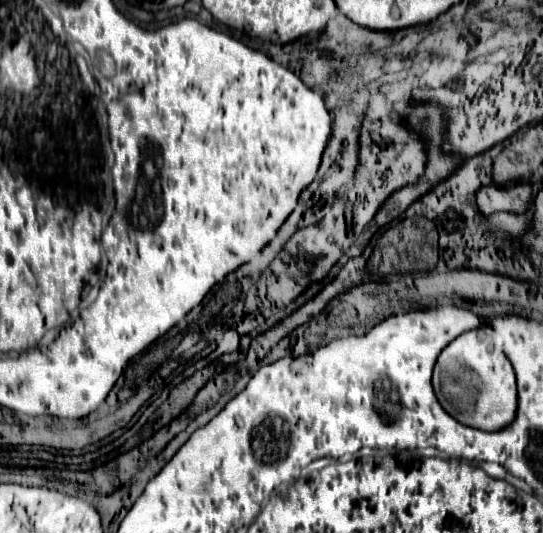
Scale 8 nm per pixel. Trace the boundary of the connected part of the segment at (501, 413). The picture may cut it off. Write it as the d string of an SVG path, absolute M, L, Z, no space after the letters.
M482 326L452 340L438 356L432 384L438 402L452 418L466 426L494 432L514 418L516 386L512 364L492 344L492 338L486 332L490 332L490 328Z

